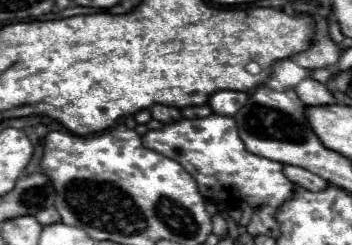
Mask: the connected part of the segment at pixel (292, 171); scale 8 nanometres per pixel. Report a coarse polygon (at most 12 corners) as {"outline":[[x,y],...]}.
{"outline":[[286,165],[286,175],[294,185],[308,191],[324,191],[328,187],[322,177]]}

